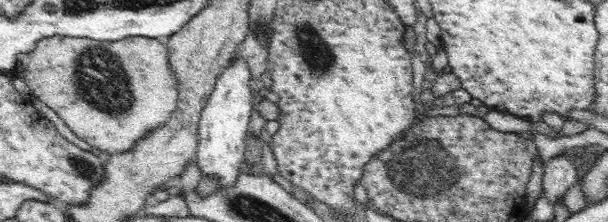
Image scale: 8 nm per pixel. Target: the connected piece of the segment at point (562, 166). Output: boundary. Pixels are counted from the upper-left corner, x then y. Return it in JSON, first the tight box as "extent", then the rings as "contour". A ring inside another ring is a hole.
{"extent":[543,155,583,203],"contour":[[[559,155],[546,162],[543,167],[543,195],[556,203],[571,188],[577,184],[577,170],[583,160]]]}

